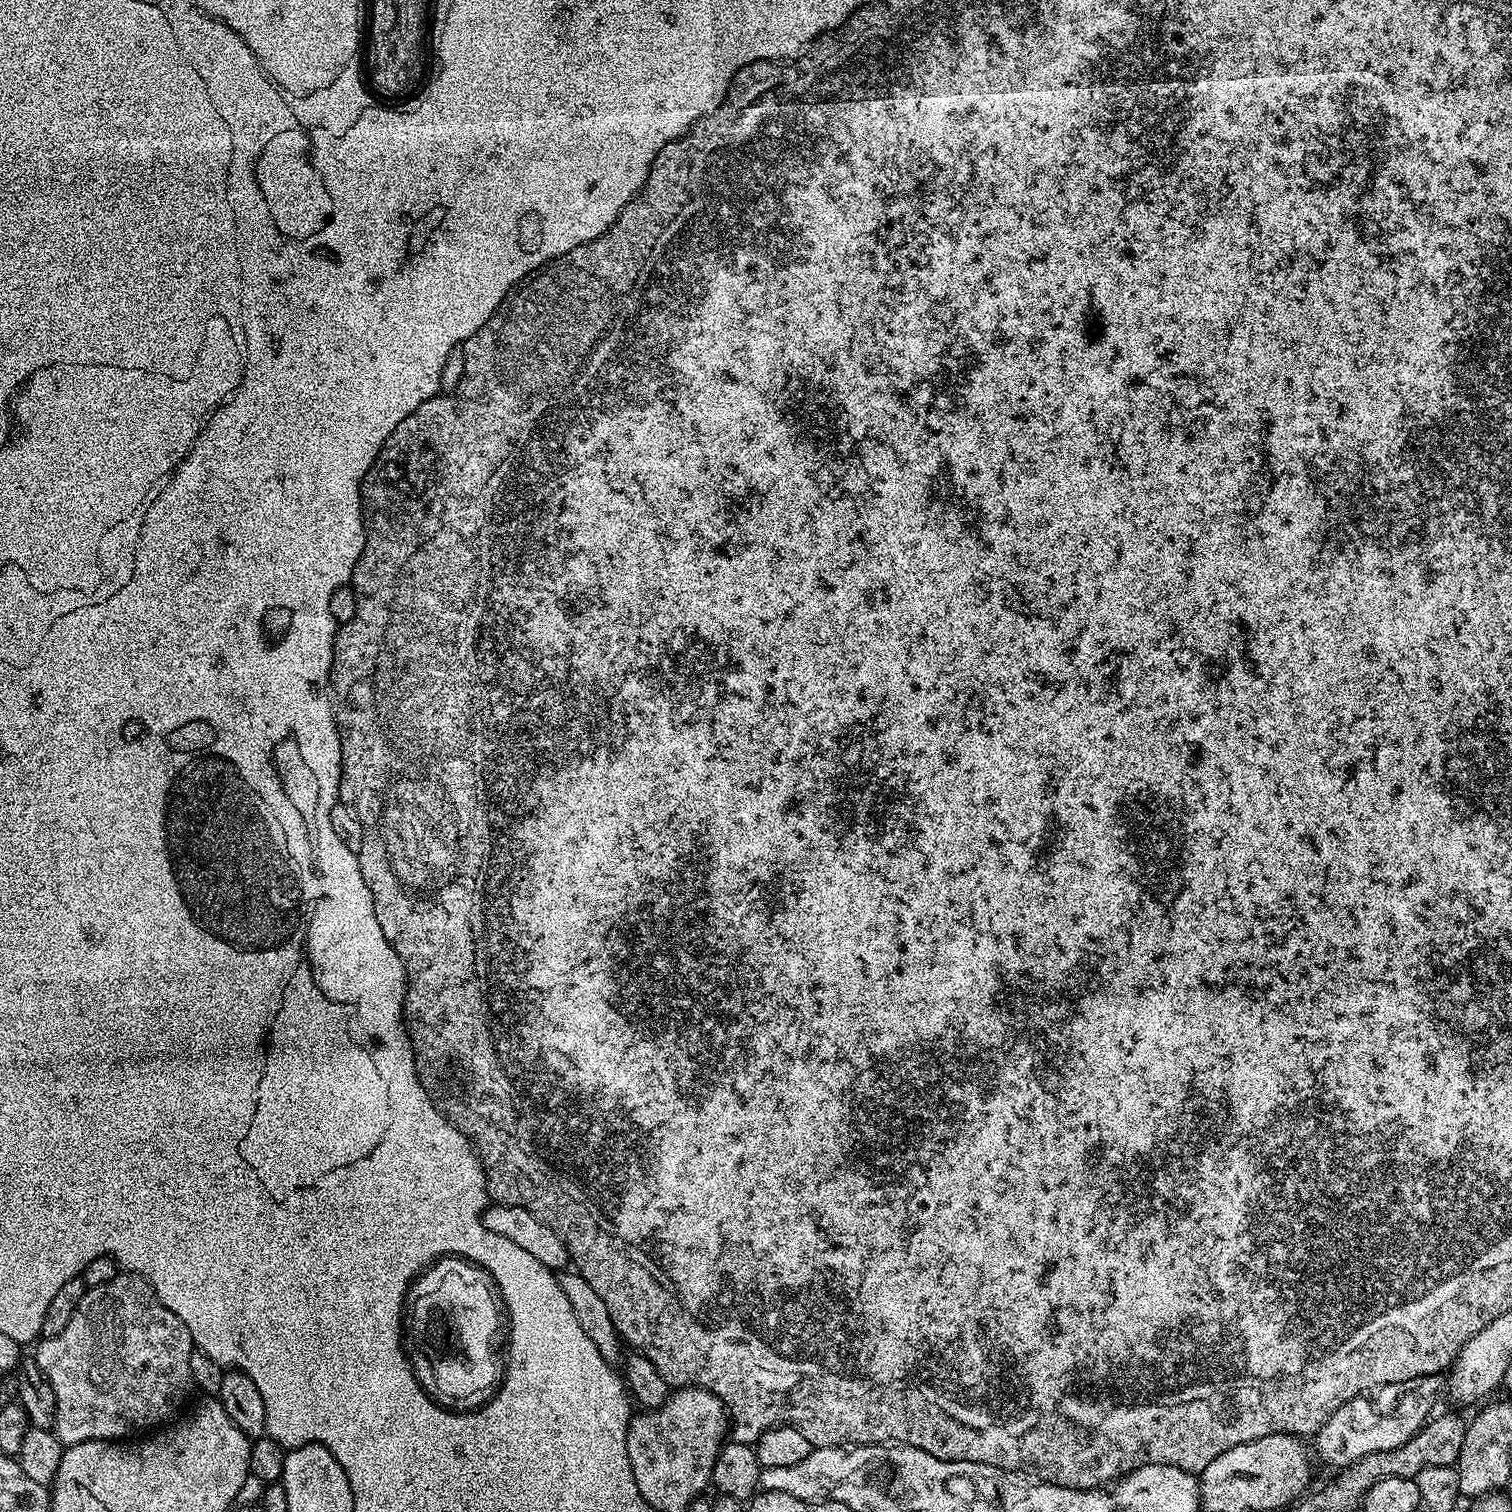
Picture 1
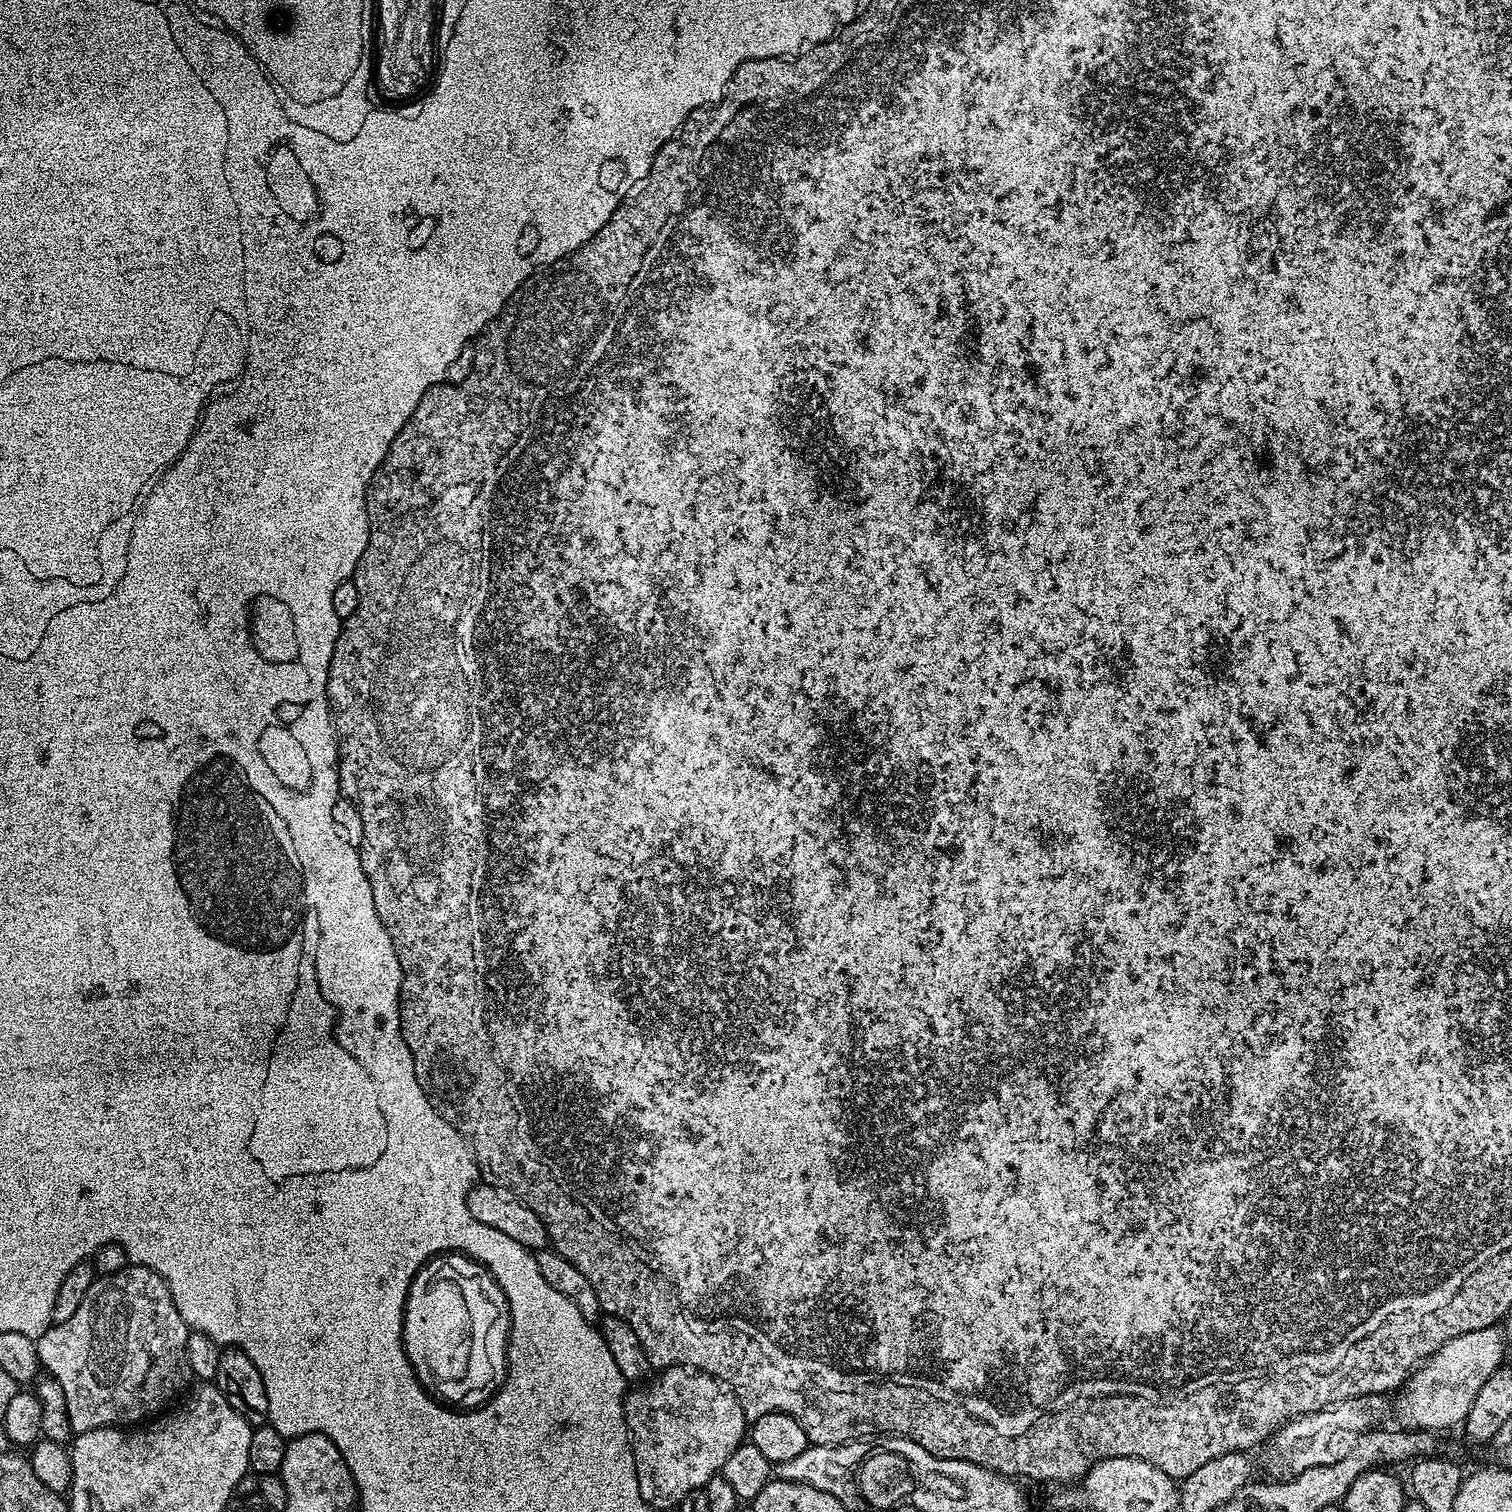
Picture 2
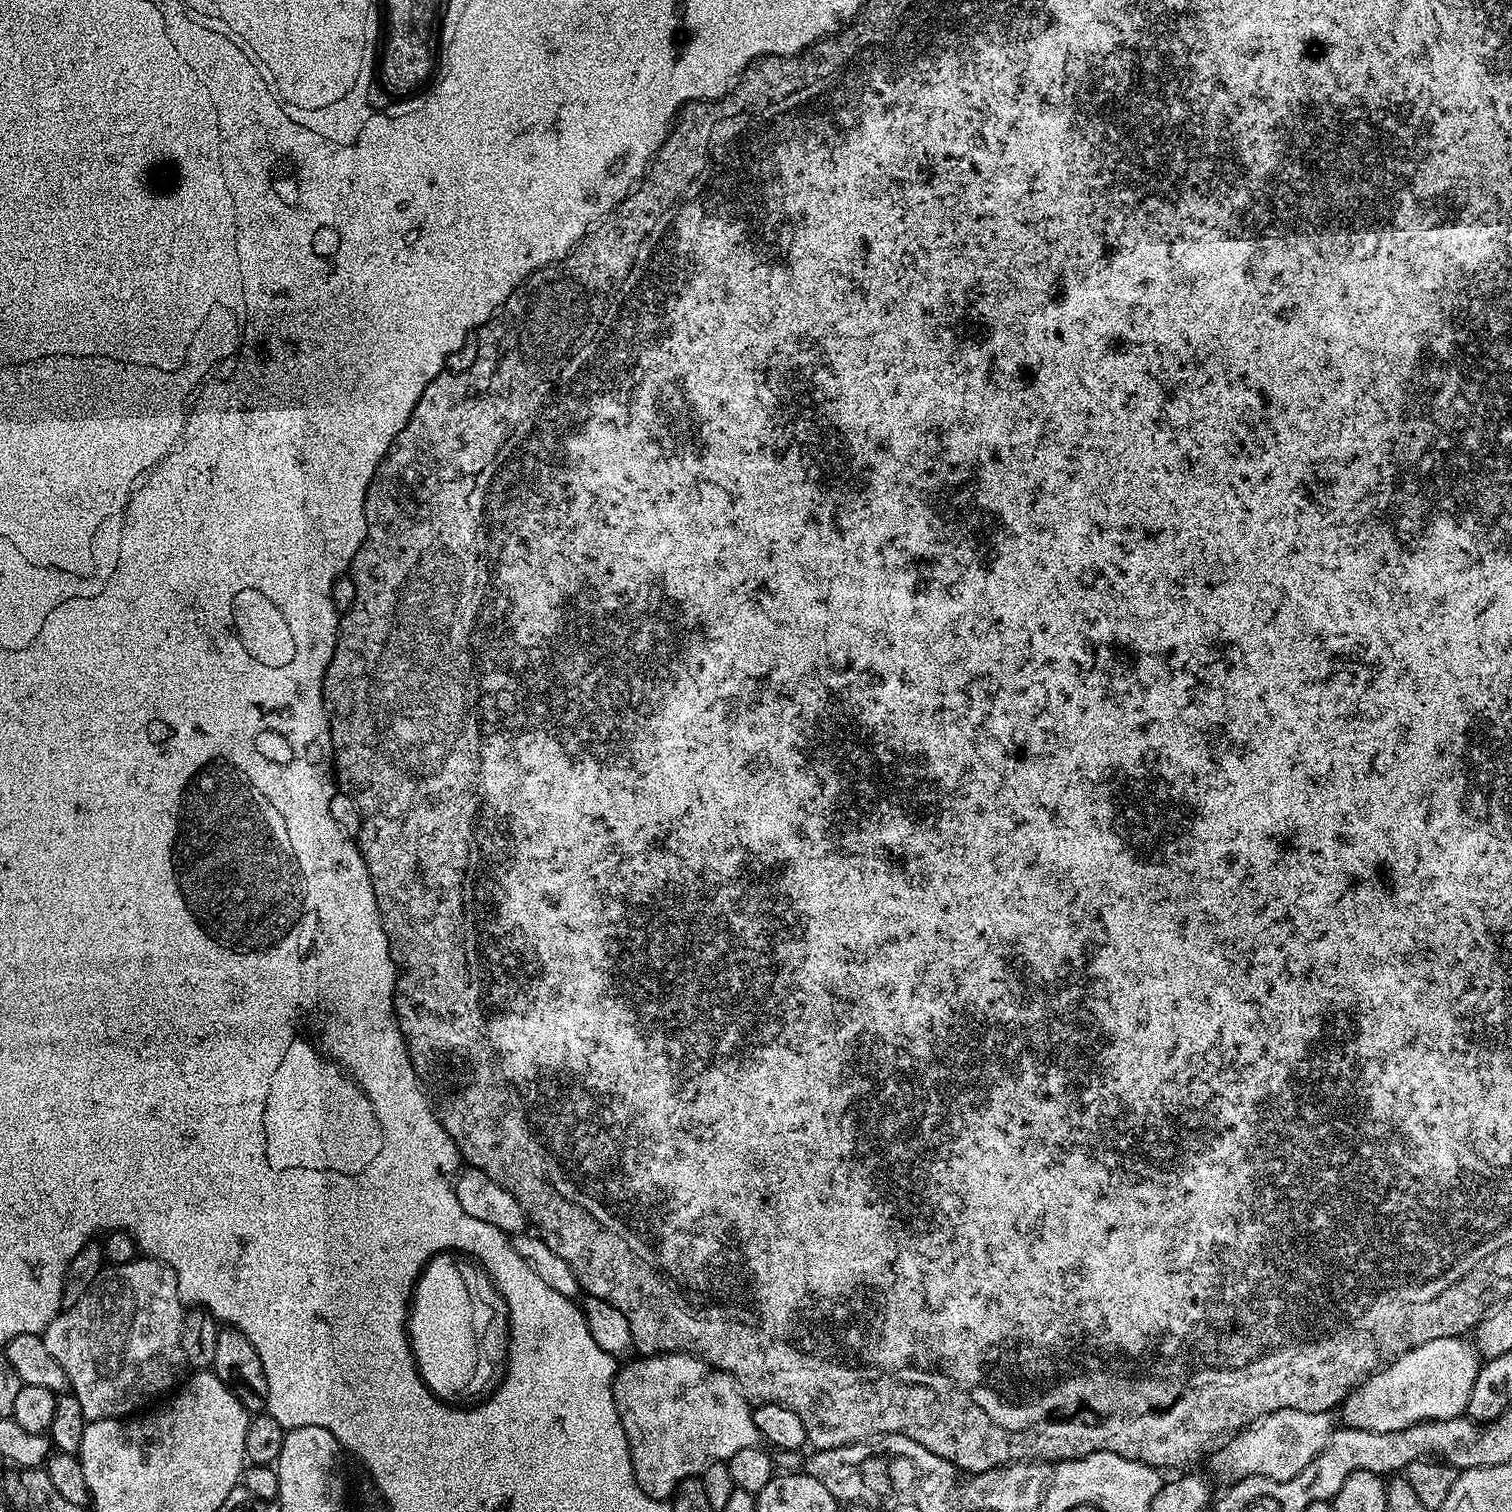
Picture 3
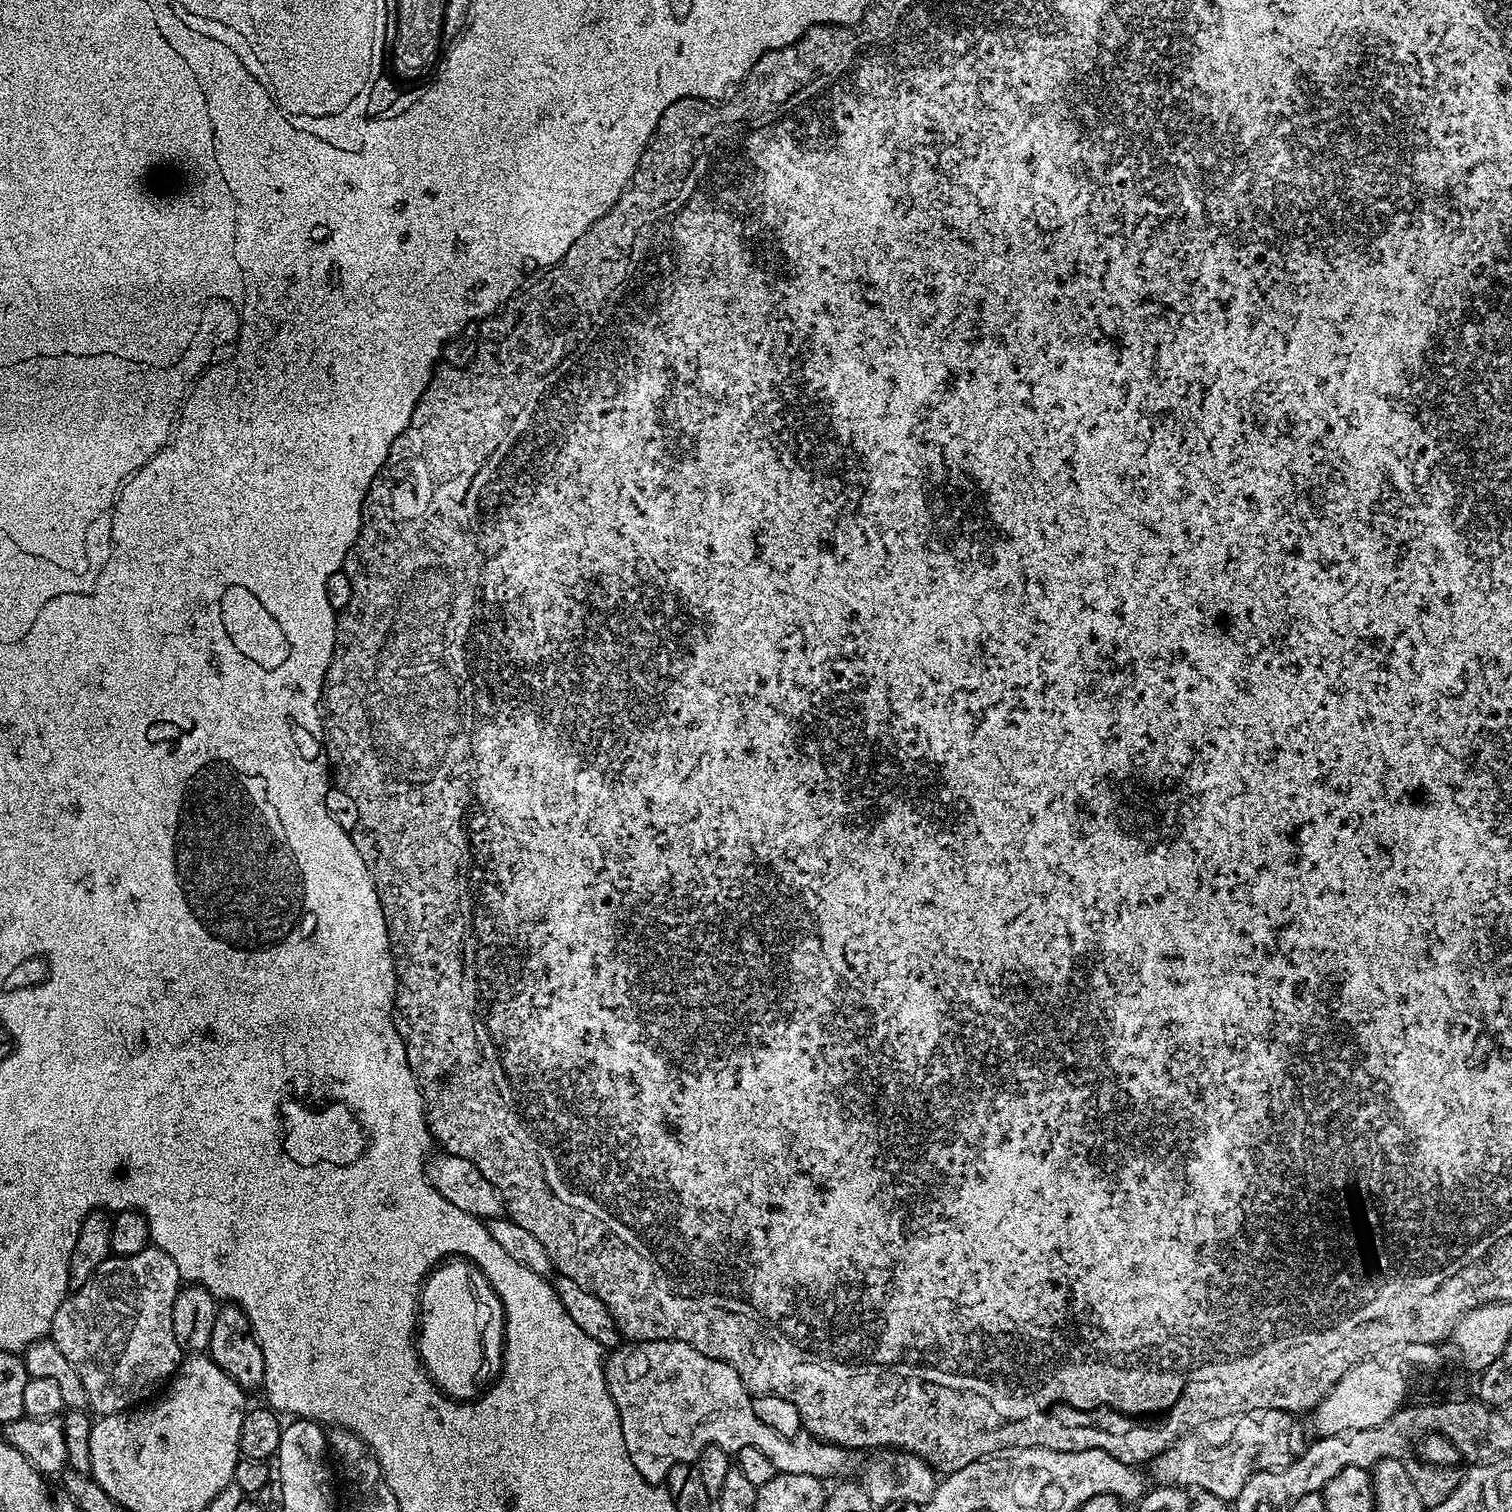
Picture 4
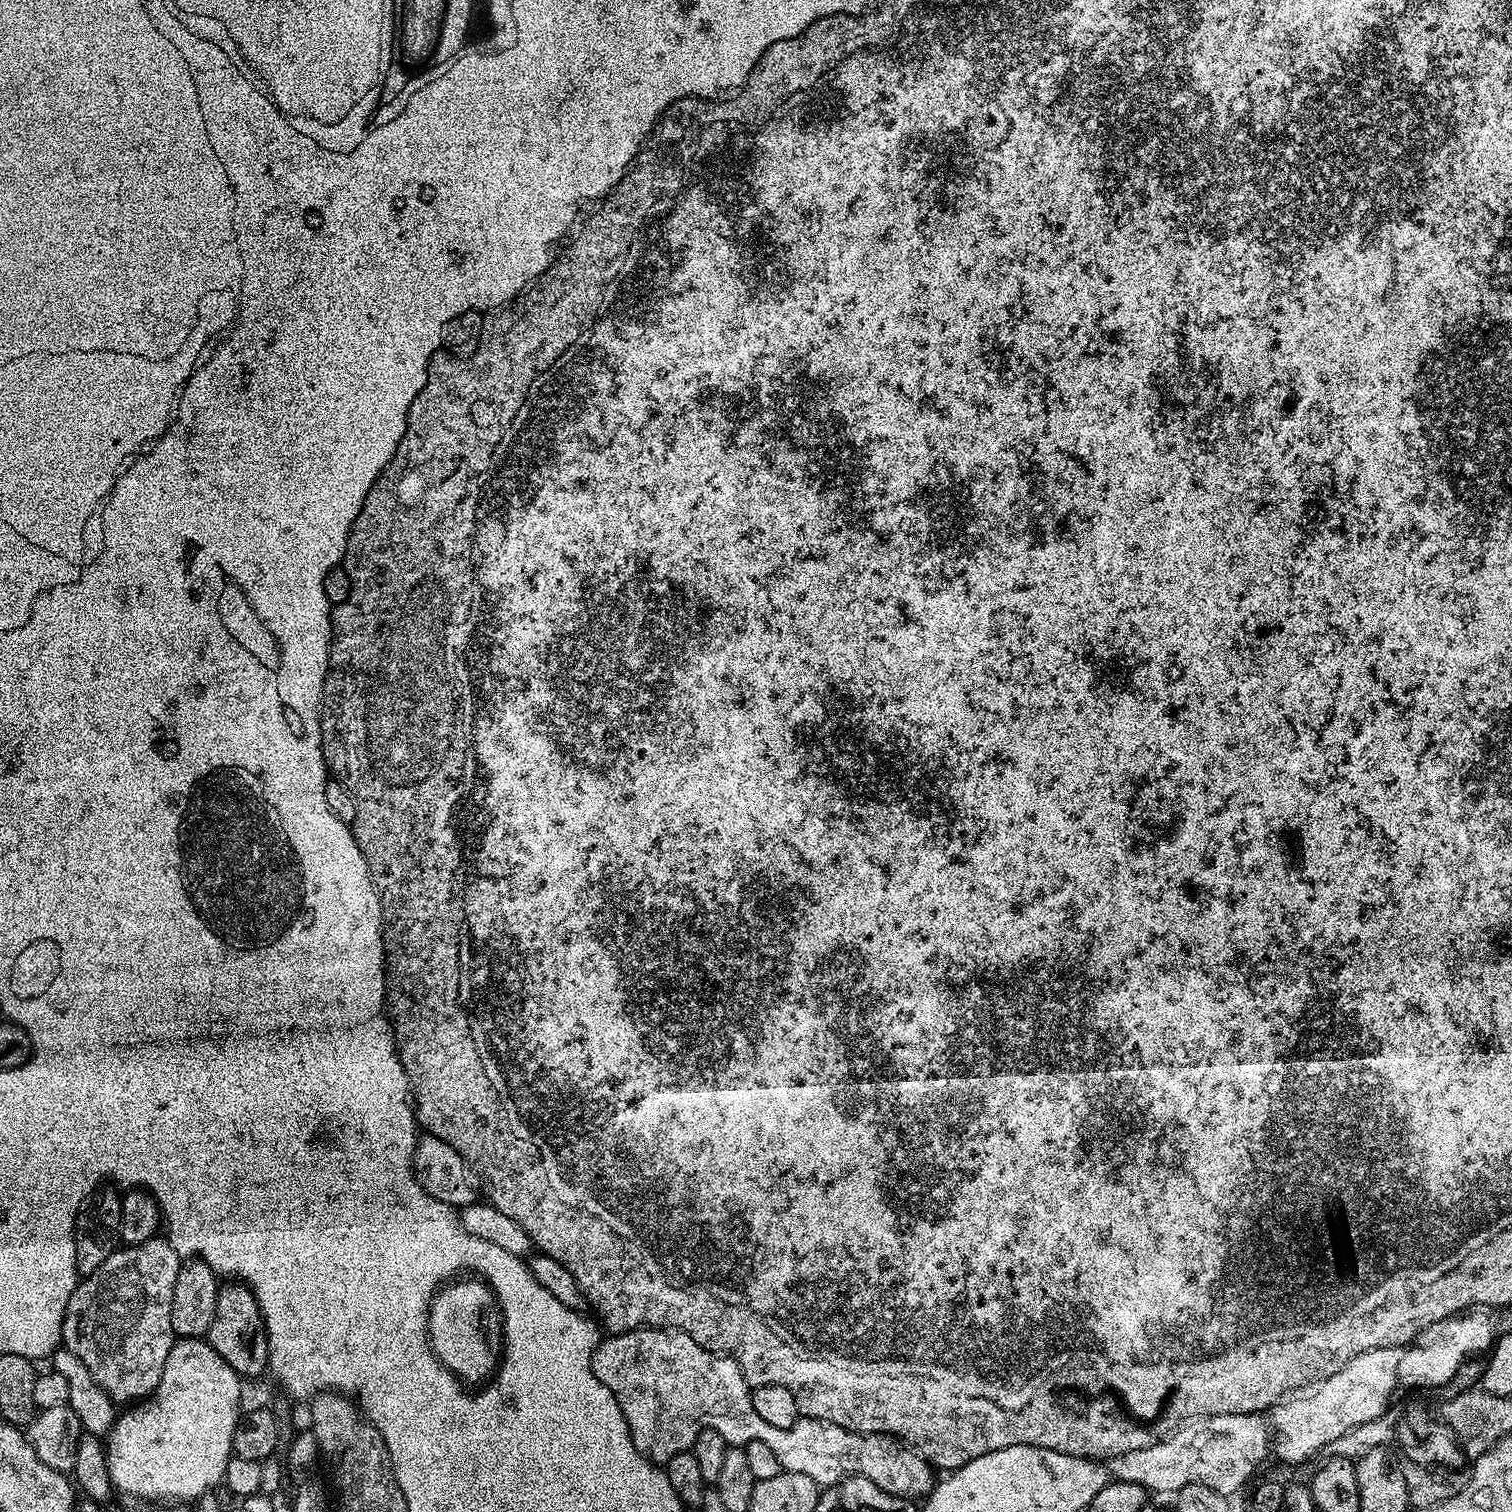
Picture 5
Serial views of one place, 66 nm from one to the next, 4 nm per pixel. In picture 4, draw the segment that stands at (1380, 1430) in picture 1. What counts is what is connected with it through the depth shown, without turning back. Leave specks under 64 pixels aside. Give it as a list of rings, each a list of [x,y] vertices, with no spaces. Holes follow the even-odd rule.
[[[1259,1408],[1208,1419],[1189,1429],[1151,1461],[1153,1481],[1157,1485],[1194,1486],[1193,1489],[1234,1502],[1257,1474],[1282,1469],[1292,1462],[1298,1438],[1294,1420],[1293,1413],[1281,1408]]]

